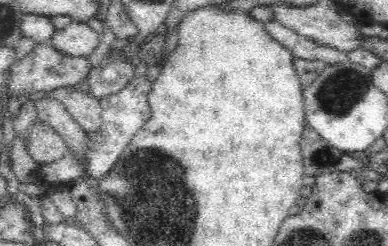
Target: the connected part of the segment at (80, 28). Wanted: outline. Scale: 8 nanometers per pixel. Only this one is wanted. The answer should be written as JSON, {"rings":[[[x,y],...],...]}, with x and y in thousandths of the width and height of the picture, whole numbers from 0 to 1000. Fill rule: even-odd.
{"rings":[[[180,89],[165,118],[144,122],[124,175],[155,211],[196,232],[227,232],[253,183],[253,134],[216,89]]]}

